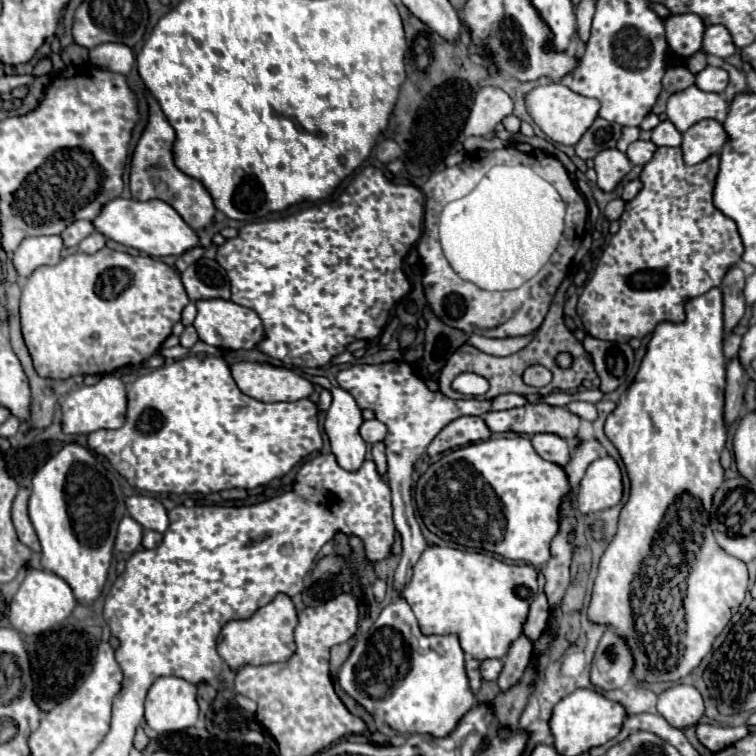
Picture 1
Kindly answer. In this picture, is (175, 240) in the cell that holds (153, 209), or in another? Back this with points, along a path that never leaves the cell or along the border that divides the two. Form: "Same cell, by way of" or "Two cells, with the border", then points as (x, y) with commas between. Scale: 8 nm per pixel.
Same cell, by way of (174, 233)

